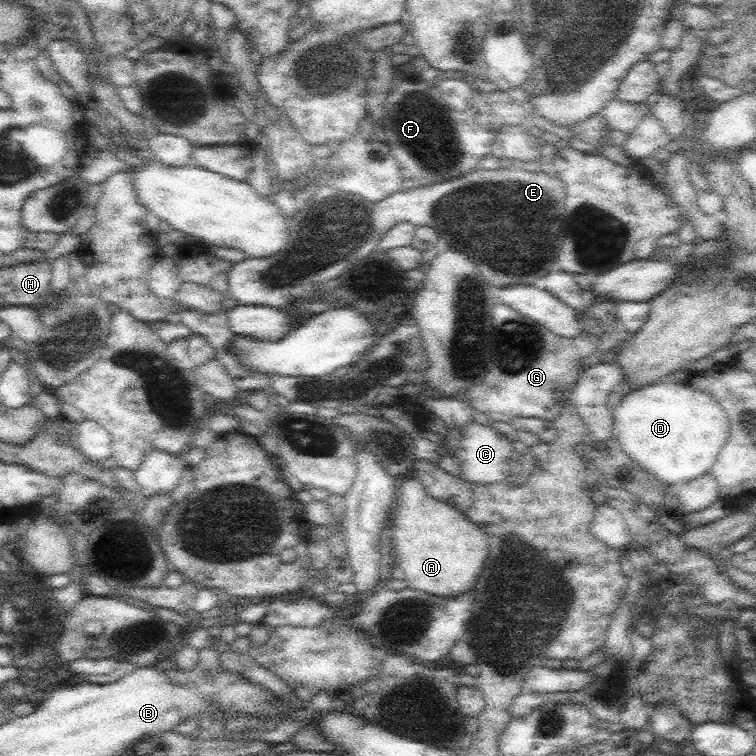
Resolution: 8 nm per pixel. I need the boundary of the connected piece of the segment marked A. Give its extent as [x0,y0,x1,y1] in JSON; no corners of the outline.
[388,473,489,597]

